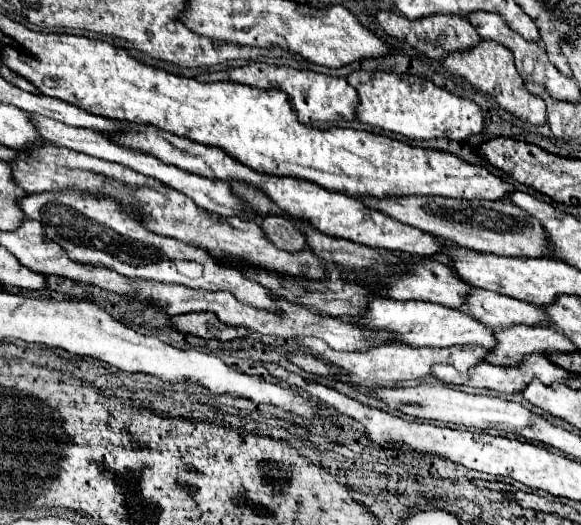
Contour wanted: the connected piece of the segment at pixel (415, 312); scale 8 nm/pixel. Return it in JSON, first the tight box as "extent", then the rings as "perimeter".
{"extent":[358,297,496,349],"perimeter":[[[374,297],[374,301],[370,301],[370,309],[366,311],[366,315],[358,317],[358,321],[372,329],[390,329],[396,333],[396,343],[402,343],[402,345],[406,343],[412,347],[452,347],[462,343],[476,343],[476,345],[494,349],[496,345],[492,327],[476,321],[474,317],[466,315],[460,309],[450,309],[436,303]]]}

